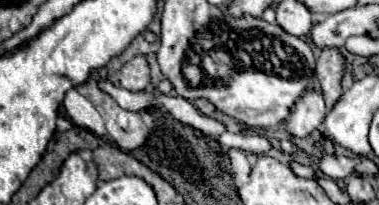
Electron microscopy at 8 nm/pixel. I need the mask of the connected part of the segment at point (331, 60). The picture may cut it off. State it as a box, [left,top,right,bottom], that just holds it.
[316,50,344,108]

